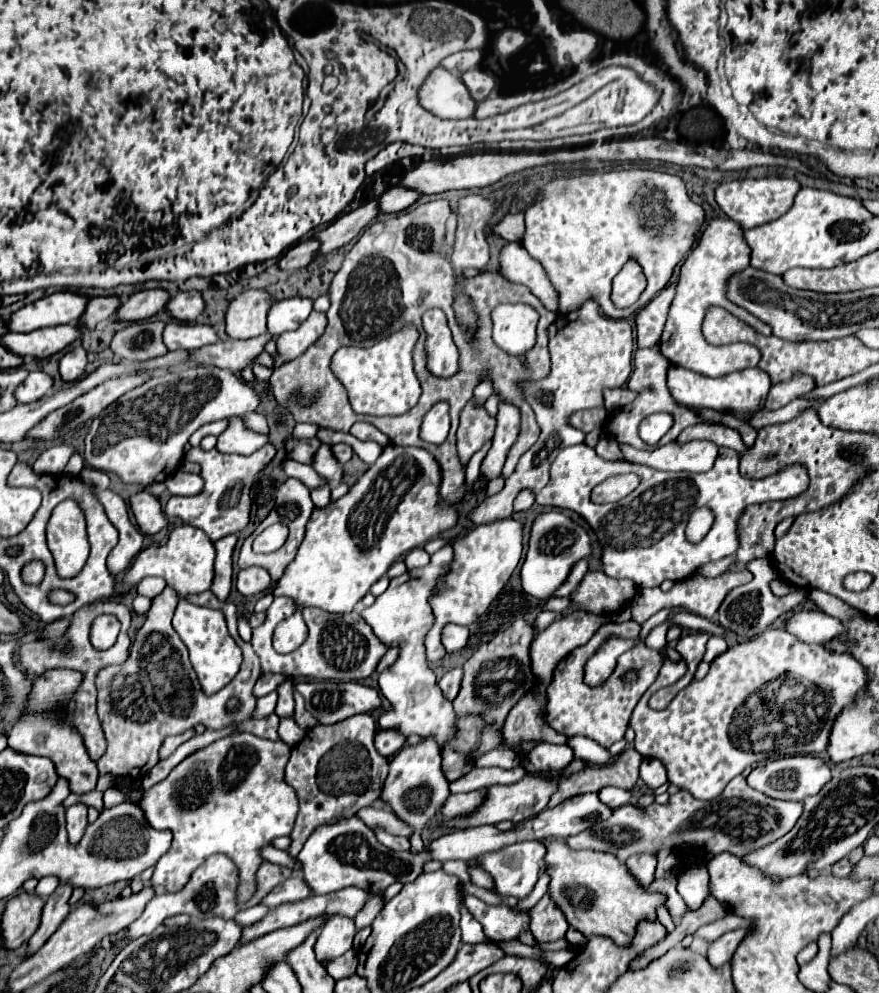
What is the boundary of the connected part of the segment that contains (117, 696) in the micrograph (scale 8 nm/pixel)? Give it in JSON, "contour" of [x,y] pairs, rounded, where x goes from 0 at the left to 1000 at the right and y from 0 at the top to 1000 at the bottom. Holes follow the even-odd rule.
{"contour":[[[189,590],[181,601],[174,603],[167,623],[163,631],[156,635],[154,648],[149,650],[144,666],[138,670],[119,672],[108,682],[108,690],[113,698],[110,720],[122,744],[122,756],[110,768],[113,780],[126,778],[129,782],[149,782],[149,784],[165,782],[181,766],[179,756],[185,744],[190,740],[204,740],[206,736],[213,736],[215,732],[222,732],[226,728],[231,728],[238,734],[254,734],[258,730],[268,729],[271,737],[284,737],[306,746],[317,744],[317,738],[315,738],[317,722],[313,718],[301,724],[287,722],[290,708],[292,708],[292,704],[288,702],[288,690],[297,682],[297,672],[288,652],[279,648],[270,637],[272,611],[261,605],[249,605],[240,595],[233,595],[229,599],[215,599],[215,601],[215,607],[249,613],[254,616],[261,631],[261,639],[267,644],[267,648],[276,656],[276,668],[272,678],[261,690],[256,690],[245,700],[231,698],[229,688],[215,666],[213,652],[208,650],[208,646],[195,631],[195,621],[201,611],[201,601],[197,599],[197,593]],[[174,700],[176,700],[176,712],[174,712]],[[263,702],[272,704],[272,714],[267,716],[258,716],[258,706]]]}

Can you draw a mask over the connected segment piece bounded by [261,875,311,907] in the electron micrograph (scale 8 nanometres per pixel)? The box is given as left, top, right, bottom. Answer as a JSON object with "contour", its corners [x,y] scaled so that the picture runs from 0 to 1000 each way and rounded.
{"contour":[[[333,881],[333,883],[329,883],[324,889],[311,893],[308,899],[297,905],[297,911],[315,913],[315,911],[327,909],[327,907],[347,905],[347,903],[352,903],[352,899],[354,899],[354,897],[352,897],[352,893],[347,893],[347,887],[342,885],[342,881]]]}

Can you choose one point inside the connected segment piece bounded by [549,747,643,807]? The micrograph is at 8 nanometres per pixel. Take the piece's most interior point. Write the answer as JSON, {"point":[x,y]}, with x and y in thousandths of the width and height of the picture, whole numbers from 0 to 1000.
{"point":[709,777]}

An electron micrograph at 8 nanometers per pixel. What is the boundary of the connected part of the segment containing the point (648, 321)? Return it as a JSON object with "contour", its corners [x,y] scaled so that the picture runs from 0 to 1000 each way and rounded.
{"contour":[[[761,287],[738,307],[734,307],[725,315],[722,325],[725,325],[725,347],[727,349],[745,349],[750,345],[766,297],[768,297],[768,291],[766,287]]]}

